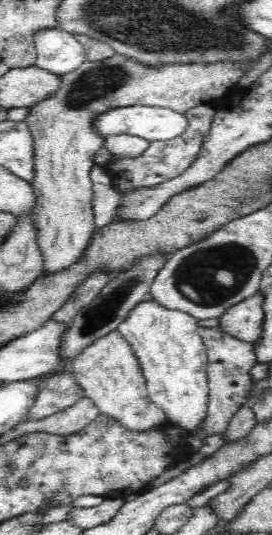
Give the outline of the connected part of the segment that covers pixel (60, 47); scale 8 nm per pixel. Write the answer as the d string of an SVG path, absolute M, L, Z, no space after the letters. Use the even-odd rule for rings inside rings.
M60 27L35 33L34 45L37 51L35 66L50 73L70 73L87 60L84 46Z

